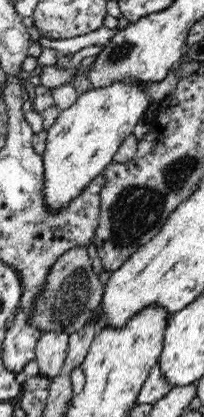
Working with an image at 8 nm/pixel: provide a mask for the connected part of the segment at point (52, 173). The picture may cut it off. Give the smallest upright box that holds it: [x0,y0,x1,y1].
[43,82,149,212]

